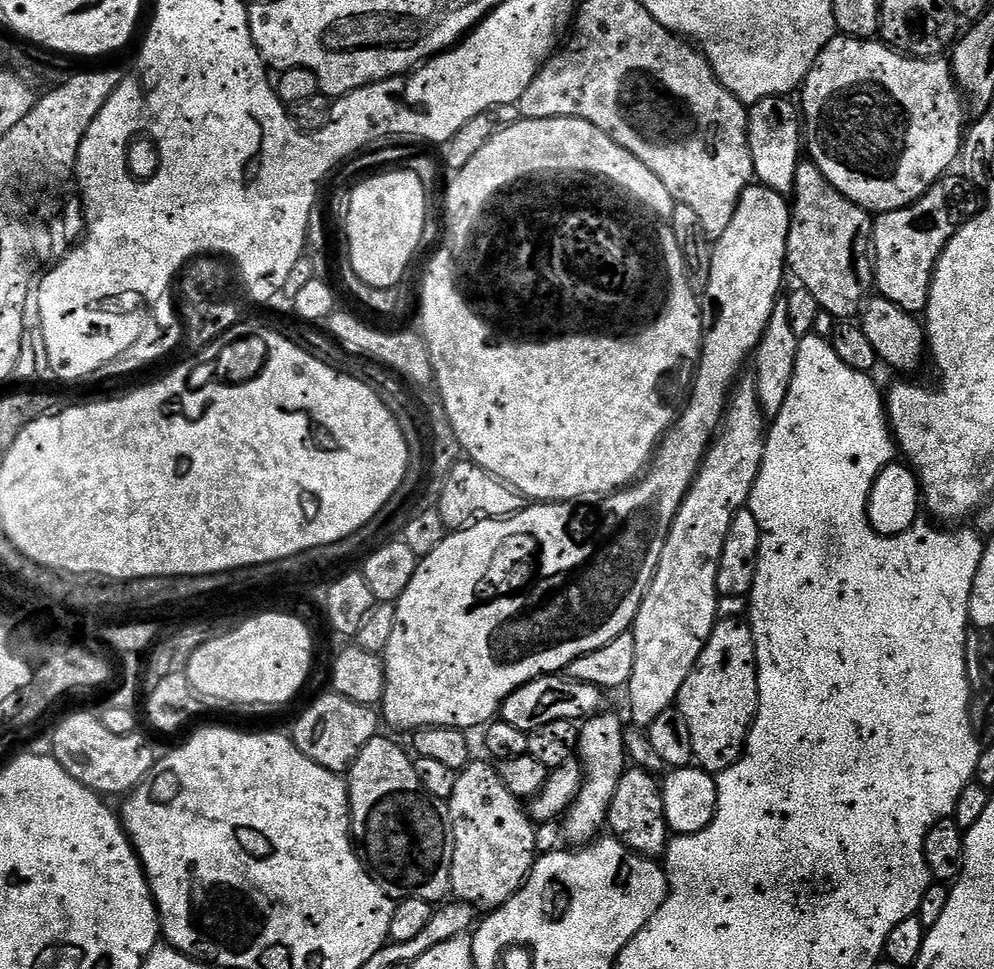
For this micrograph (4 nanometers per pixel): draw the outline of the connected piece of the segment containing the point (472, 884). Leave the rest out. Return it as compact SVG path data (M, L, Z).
M479 758L468 763L457 775L454 782L454 794L450 794L450 798L446 801L448 817L452 823L452 865L450 866L452 887L450 892L459 903L471 905L476 910L501 908L524 885L524 881L532 872L533 864L538 859L537 825L530 819L525 805L517 800L514 794L510 794L506 786L502 786L499 771L491 763L488 764L483 764Z

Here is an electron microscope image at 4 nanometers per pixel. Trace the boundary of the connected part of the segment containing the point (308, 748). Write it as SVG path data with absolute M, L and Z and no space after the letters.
M335 694L327 695L318 697L297 718L296 729L290 732L290 739L296 743L302 754L306 754L306 758L318 762L318 766L337 774L344 774L352 767L353 762L358 758L358 754L362 754L362 746L366 746L366 742L373 740L381 731L382 720L377 709L373 706L362 706L358 702L350 702L350 698L342 698Z

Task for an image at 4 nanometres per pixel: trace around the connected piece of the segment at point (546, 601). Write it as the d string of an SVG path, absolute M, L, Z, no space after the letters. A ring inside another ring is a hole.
M756 182L742 194L742 198L738 202L738 210L734 210L734 219L731 220L730 226L726 226L726 234L722 234L722 238L718 238L711 249L712 265L708 267L708 278L703 285L705 288L704 292L702 288L702 296L707 303L708 300L712 303L712 320L710 316L706 324L704 342L700 345L700 363L696 365L696 375L690 385L692 397L689 398L688 405L682 408L677 415L676 423L669 428L667 436L660 441L654 453L654 463L639 477L638 482L592 503L536 502L528 506L532 508L521 507L511 516L477 519L459 530L449 531L444 540L438 542L438 547L430 550L430 554L417 563L414 578L410 578L410 586L406 586L400 599L395 601L394 631L390 633L390 646L386 646L386 650L382 654L386 670L382 720L387 727L389 724L392 728L408 728L407 730L417 728L473 730L472 728L476 727L479 729L497 719L505 698L514 694L514 690L518 690L526 682L537 680L540 676L563 673L568 665L573 664L580 656L606 646L606 642L618 638L618 634L631 629L640 609L640 603L643 602L644 595L648 593L648 588L652 584L652 575L656 572L660 561L662 546L670 534L670 526L674 522L690 486L696 481L696 476L700 472L700 463L704 460L705 454L711 448L712 441L715 440L716 434L720 430L724 414L728 410L728 398L732 395L733 387L738 379L736 371L743 366L747 356L749 359L755 353L756 347L760 345L762 334L766 330L766 322L770 322L770 314L781 299L780 287L784 284L784 272L786 276L788 231L791 221L792 210L789 201L781 193L765 188L763 184Z

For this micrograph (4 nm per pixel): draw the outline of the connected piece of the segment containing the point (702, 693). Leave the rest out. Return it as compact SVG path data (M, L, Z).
M717 619L716 625L712 627L712 637L706 642L694 670L690 670L690 678L682 682L682 690L675 702L675 707L680 709L682 718L686 718L690 730L690 742L694 745L692 758L695 767L713 774L730 770L734 762L738 762L743 756L744 745L748 742L748 731L752 729L760 705L756 673L756 643L752 625L743 619L740 620Z

